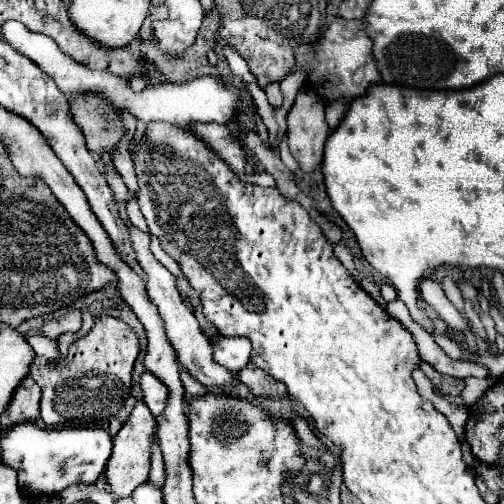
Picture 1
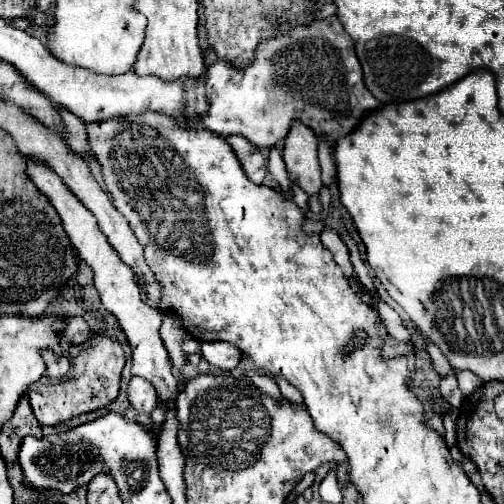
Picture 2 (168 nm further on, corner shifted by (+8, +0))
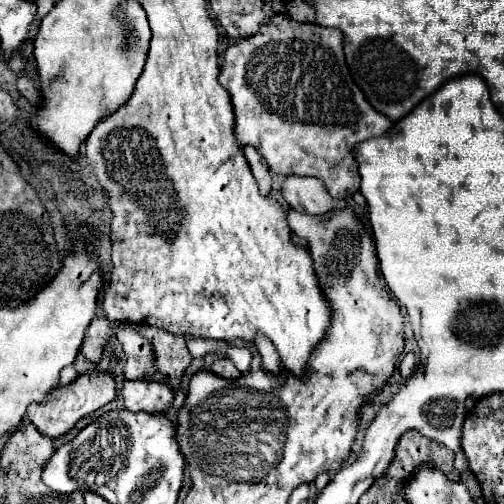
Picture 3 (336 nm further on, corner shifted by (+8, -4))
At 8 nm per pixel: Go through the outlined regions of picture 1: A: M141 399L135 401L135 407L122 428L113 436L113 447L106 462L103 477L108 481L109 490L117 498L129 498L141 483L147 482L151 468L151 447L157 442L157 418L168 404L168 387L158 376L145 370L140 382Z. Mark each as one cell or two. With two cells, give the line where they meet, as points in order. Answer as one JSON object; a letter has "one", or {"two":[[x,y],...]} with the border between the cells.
{"A":{"two":[[142,397],[147,408],[157,417]]}}

